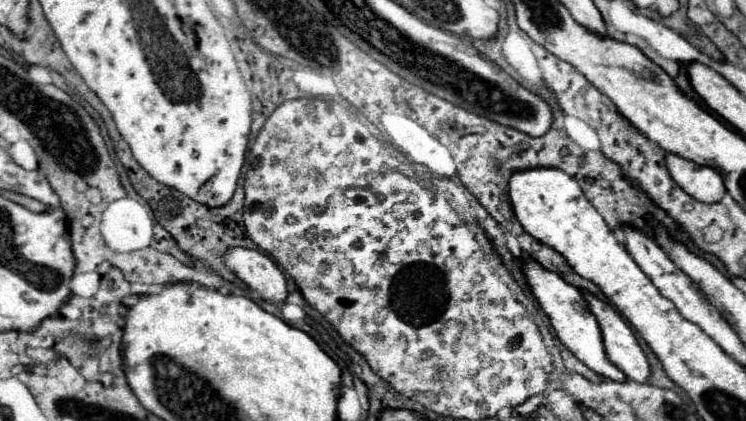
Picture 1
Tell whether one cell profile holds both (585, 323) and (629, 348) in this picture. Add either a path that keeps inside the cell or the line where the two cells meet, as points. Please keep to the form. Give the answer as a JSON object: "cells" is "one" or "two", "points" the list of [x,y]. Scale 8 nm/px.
{"cells":"two","points":[[581,291],[585,302],[589,305],[589,310],[591,310],[599,323],[607,360],[613,366],[619,368],[625,374],[626,379]]}

